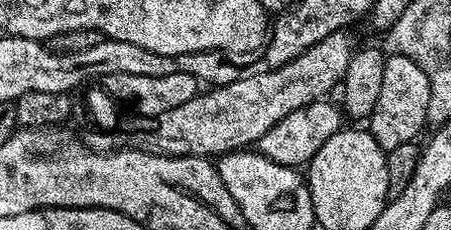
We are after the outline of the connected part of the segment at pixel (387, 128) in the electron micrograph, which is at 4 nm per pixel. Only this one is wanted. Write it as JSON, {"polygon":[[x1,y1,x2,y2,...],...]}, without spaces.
{"polygon":[[388,56,382,70,382,90,378,93,378,106,374,106,372,115,366,120,367,131,371,132,374,142,378,142,378,146,383,148,385,153,394,150,394,146,413,143,417,139,415,136,428,124,429,110,430,78,426,78,426,70,422,70,418,62,405,56]]}

